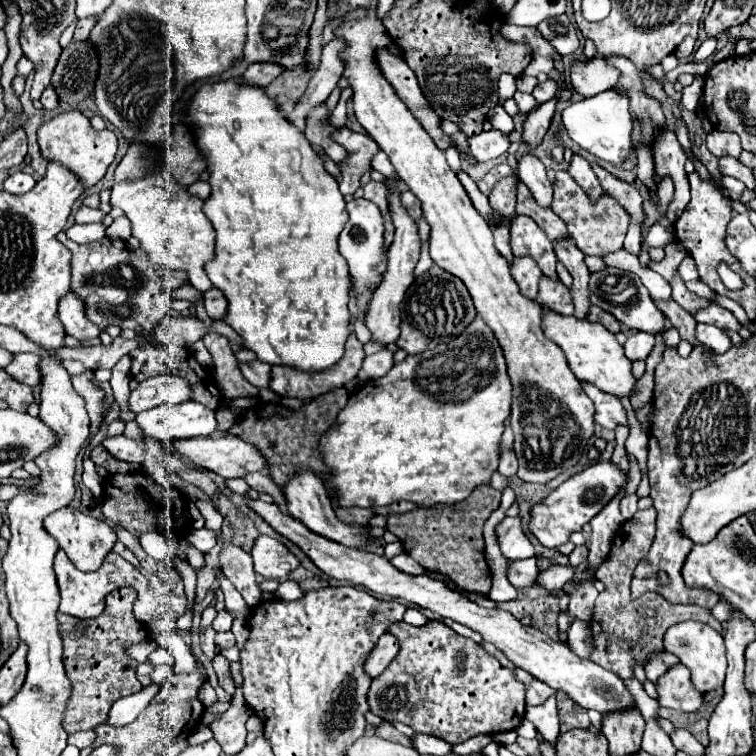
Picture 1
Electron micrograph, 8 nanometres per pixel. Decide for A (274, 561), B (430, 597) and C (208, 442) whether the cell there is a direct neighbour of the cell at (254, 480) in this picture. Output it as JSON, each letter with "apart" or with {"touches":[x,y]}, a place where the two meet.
{"A":"apart","B":{"touches":[278,506]},"C":{"touches":[254,471]}}

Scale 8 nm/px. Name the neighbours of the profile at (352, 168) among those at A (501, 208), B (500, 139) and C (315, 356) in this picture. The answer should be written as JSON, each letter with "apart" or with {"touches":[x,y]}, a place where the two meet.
{"A":"apart","B":"apart","C":{"touches":[339,188]}}

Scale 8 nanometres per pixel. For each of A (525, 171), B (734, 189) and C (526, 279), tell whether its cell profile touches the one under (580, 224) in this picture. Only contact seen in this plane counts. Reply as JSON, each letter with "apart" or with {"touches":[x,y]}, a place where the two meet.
{"A":{"touches":[552,194]},"B":"apart","C":"apart"}

